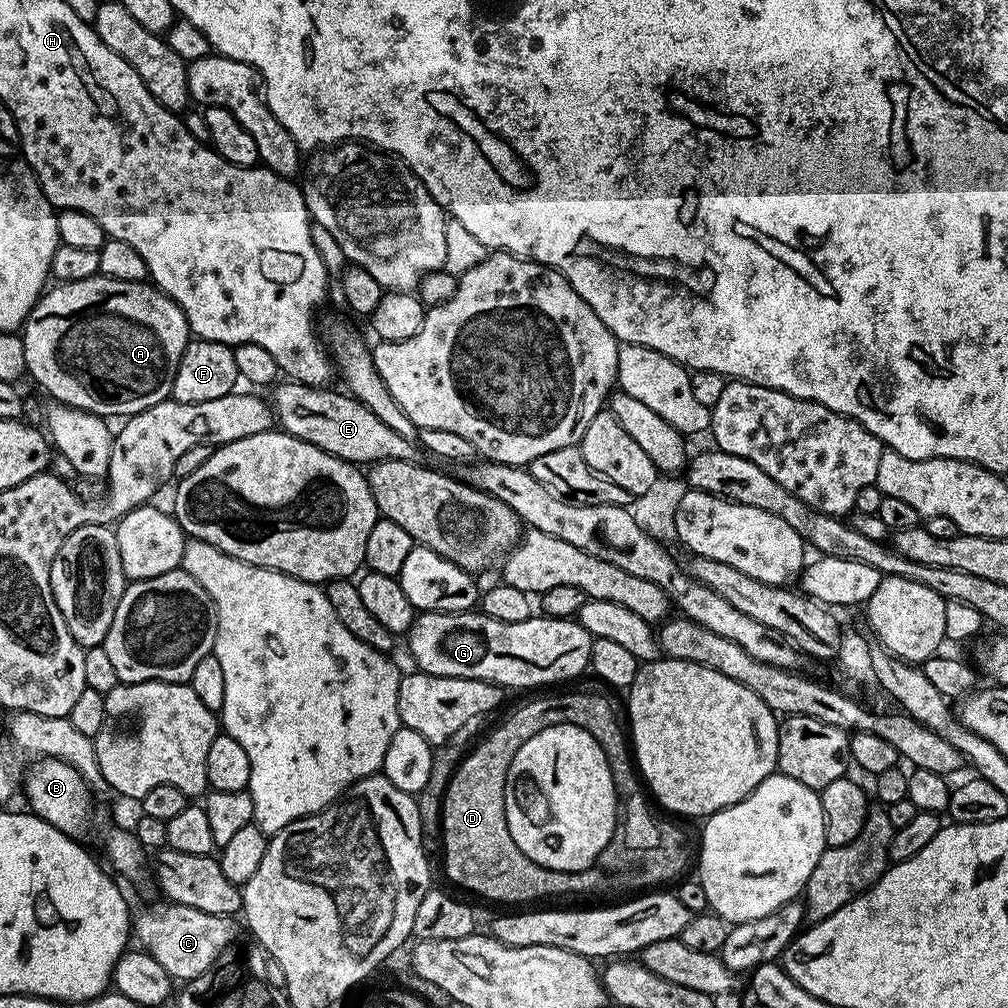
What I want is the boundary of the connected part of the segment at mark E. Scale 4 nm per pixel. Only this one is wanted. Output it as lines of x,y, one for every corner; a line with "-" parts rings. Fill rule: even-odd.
284,383
288,384
275,385
276,393
270,396
270,403
279,427
289,436
297,436
331,456
357,466
371,466
382,460
417,459
417,445
412,445
405,433
386,426
382,418
375,416
366,405
359,404
351,394
345,394
343,391
331,392
331,387
328,386

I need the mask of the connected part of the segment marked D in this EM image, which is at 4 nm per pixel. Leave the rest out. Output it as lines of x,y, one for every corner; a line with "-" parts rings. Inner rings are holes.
532,698
528,700
528,708
524,707
522,712
512,708
507,716
498,729
465,755
450,778
440,815
444,872
466,891
508,904
504,906
528,906
531,900
564,896
567,892
591,894
602,884
600,875
550,870
526,858
518,850
518,842
510,838
510,826
506,826
506,778
514,754
534,734
564,724
564,712
540,712
536,699

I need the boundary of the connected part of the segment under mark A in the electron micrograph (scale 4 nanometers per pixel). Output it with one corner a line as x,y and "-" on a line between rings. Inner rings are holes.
99,274
82,282
60,282
52,287
36,301
24,321
22,339
27,375
32,375
53,401
103,418
127,418
171,397
172,381
190,333
188,319
170,297
151,282
122,282

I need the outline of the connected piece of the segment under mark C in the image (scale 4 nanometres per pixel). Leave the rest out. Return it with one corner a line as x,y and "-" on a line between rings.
163,903
135,913
135,939
136,936
140,939
139,947
149,952
173,981
187,982
198,978
206,970
210,970
220,953
228,951
237,939
235,919
232,916
206,914
185,904

